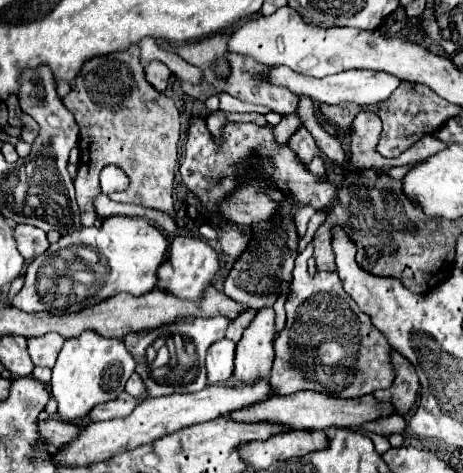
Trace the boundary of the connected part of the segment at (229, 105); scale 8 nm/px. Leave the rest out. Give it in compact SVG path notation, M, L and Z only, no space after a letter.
M220 94L220 110L222 112L260 112L260 114L268 114L270 112L270 110L266 110L266 106L236 100L230 94Z

